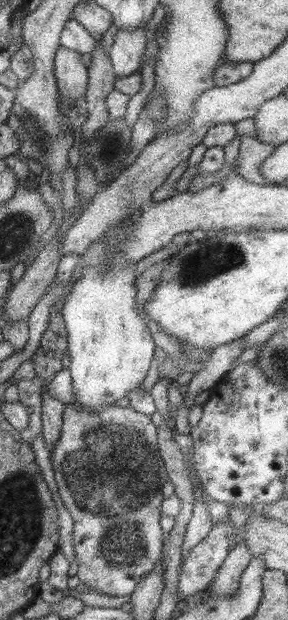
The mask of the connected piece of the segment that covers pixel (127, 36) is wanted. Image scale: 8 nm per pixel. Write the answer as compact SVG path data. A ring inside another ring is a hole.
M140 25L132 31L116 31L108 55L115 78L124 78L139 70L145 46L151 36L144 26Z

